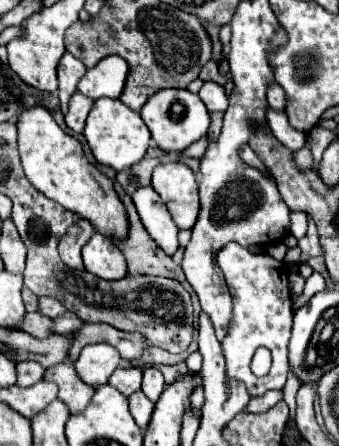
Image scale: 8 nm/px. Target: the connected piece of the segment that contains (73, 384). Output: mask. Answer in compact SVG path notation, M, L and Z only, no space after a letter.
M62 362L44 372L46 382L54 382L58 386L58 398L70 408L70 414L80 414L92 400L94 388L84 384L72 364Z

